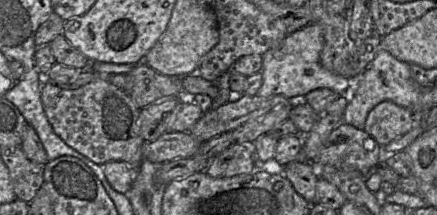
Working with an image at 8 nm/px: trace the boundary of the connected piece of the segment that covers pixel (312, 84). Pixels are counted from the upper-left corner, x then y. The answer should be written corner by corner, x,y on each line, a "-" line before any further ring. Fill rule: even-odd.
310,23
287,35
277,46
266,51
262,55
262,85
257,95
260,97
283,95
291,101
297,101
318,88
330,88
338,94
350,94
354,81
330,72
321,65
320,54
323,44
321,26

